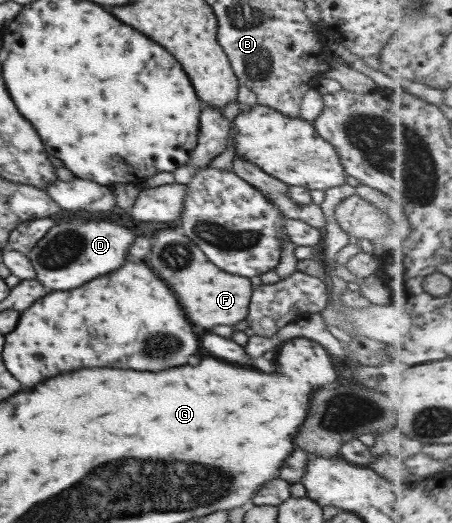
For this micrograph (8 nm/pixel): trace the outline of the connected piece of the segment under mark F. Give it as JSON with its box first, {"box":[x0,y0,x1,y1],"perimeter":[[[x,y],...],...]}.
{"box":[146,225,252,329],"perimeter":[[[170,225],[158,230],[154,235],[154,243],[146,261],[150,269],[174,291],[186,319],[192,325],[210,329],[214,325],[234,325],[242,321],[246,317],[248,299],[252,291],[248,279],[220,271],[194,245],[195,243],[190,243],[190,239],[186,239],[184,234],[177,233]]]}

